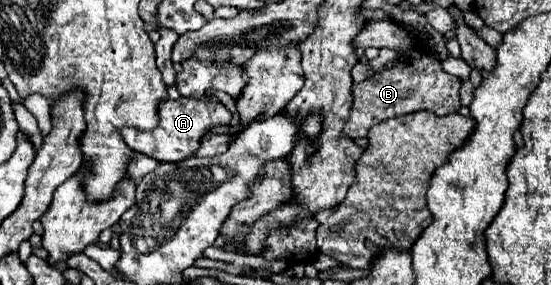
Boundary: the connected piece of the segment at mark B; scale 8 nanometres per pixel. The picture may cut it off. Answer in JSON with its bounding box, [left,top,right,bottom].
[344,41,460,139]

